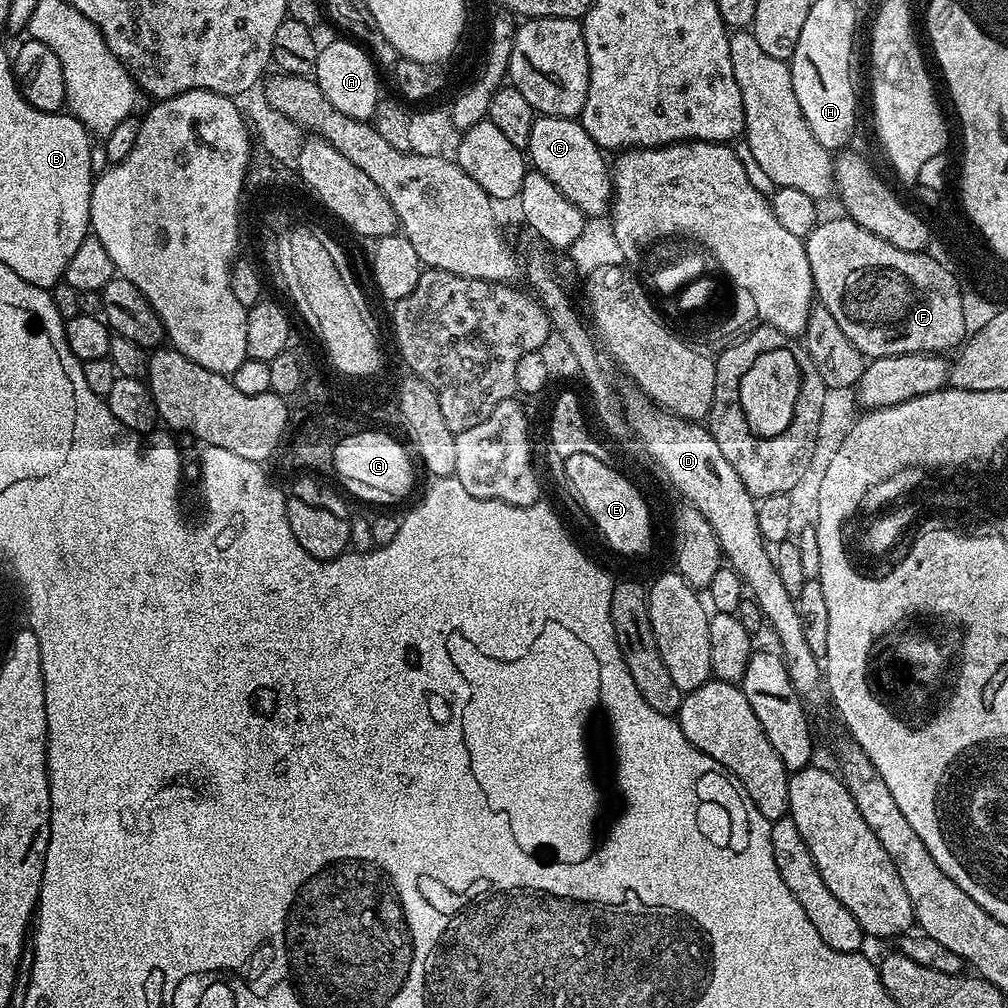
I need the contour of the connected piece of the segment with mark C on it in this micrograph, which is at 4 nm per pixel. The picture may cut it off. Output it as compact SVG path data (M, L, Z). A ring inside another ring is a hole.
M537 115L534 126L530 130L530 142L526 149L526 156L531 167L537 172L546 174L546 178L550 178L550 182L554 182L554 186L558 186L558 190L562 190L562 194L566 194L566 198L570 198L570 202L574 202L574 206L578 206L578 210L582 210L585 217L600 216L603 212L605 215L609 211L612 202L610 164L607 159L604 161L605 153L596 145L594 138L586 134L579 119L571 116Z

